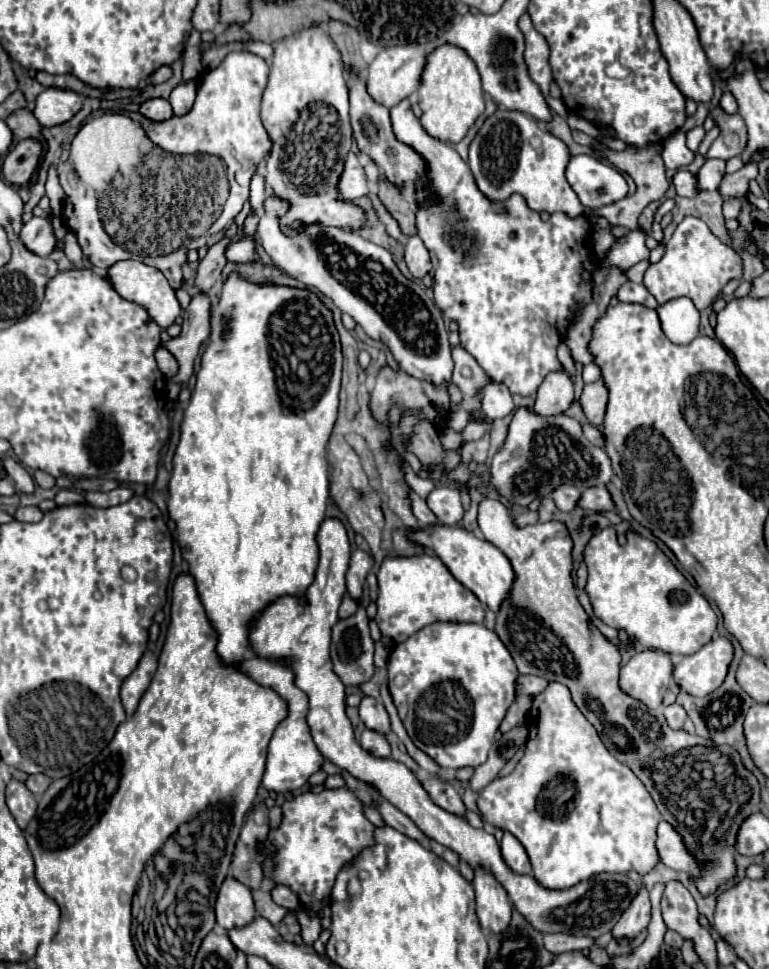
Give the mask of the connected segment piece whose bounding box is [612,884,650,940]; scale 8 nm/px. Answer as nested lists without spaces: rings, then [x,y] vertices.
[[[644,884],[640,886],[636,898],[632,898],[628,910],[620,916],[620,922],[616,922],[612,934],[616,940],[620,938],[636,938],[650,922],[650,898]]]

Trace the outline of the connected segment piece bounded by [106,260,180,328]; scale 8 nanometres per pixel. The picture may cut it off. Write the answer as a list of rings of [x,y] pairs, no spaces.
[[[122,260],[122,262],[116,262],[116,264],[112,264],[112,266],[108,268],[106,278],[108,278],[108,282],[112,282],[114,290],[116,290],[122,298],[126,298],[126,300],[130,300],[130,302],[142,306],[144,310],[148,310],[150,318],[152,318],[160,328],[168,328],[170,324],[174,324],[176,316],[180,316],[180,304],[178,304],[178,300],[176,300],[176,294],[174,294],[172,286],[168,284],[168,280],[164,278],[164,274],[162,274],[160,270],[156,270],[156,268],[152,268],[152,266],[146,266],[144,262]]]

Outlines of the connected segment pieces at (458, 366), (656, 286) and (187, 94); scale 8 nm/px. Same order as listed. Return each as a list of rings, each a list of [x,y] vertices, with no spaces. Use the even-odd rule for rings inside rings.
[[[456,346],[452,350],[452,358],[454,358],[454,384],[462,390],[464,394],[464,402],[462,408],[466,412],[470,412],[470,408],[474,406],[474,394],[490,382],[490,378],[484,374],[484,370],[478,366],[478,362],[460,346]]]
[[[684,218],[674,230],[672,238],[666,242],[666,254],[662,260],[648,266],[644,274],[644,286],[660,304],[686,296],[698,310],[704,310],[712,306],[712,302],[720,296],[720,290],[732,278],[742,278],[742,268],[740,254],[736,254],[732,246],[720,242],[702,220]]]
[[[190,80],[190,82],[180,82],[172,90],[168,102],[172,104],[172,110],[176,116],[184,116],[192,108],[194,98],[196,98],[196,82]]]

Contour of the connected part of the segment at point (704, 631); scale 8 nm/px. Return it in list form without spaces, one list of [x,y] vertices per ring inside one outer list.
[[[612,526],[596,532],[584,548],[584,562],[588,566],[586,594],[594,608],[594,614],[608,626],[624,630],[630,638],[638,640],[644,648],[660,650],[666,654],[694,654],[712,640],[718,618],[708,600],[684,578],[682,572],[670,562],[670,558],[656,546],[656,542],[640,536],[634,530],[626,532],[628,542],[620,546],[616,542],[616,530]]]

